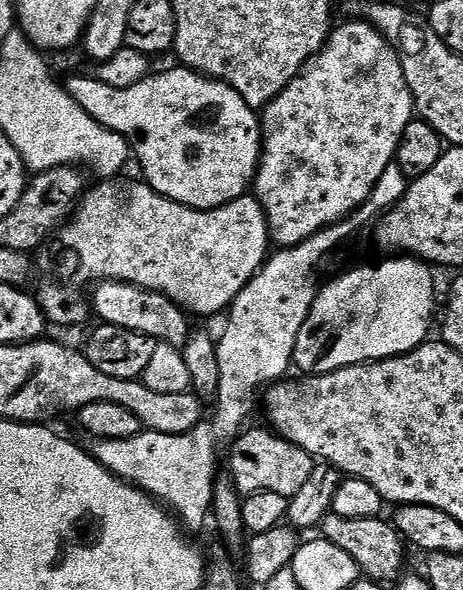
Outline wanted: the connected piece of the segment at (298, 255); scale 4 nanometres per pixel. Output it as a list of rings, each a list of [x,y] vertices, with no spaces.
[[[396,161],[389,163],[379,177],[371,197],[363,206],[358,207],[346,219],[325,227],[313,234],[312,237],[296,246],[284,247],[276,250],[261,267],[260,271],[253,276],[237,295],[230,307],[223,335],[218,338],[216,356],[219,357],[219,389],[215,406],[217,416],[213,423],[203,421],[195,429],[178,435],[167,433],[155,433],[154,431],[142,430],[140,435],[130,439],[102,439],[94,442],[91,454],[105,466],[113,475],[118,475],[125,483],[132,483],[140,491],[145,491],[154,499],[160,501],[186,528],[193,531],[201,531],[205,527],[205,519],[210,518],[213,509],[213,485],[219,478],[217,472],[217,446],[220,443],[228,444],[237,438],[242,430],[245,415],[253,411],[253,395],[255,389],[267,387],[282,380],[289,367],[293,365],[295,345],[299,330],[303,327],[310,313],[310,305],[314,303],[316,288],[312,287],[315,279],[315,267],[319,266],[337,247],[357,234],[361,228],[369,226],[380,218],[386,211],[397,204],[406,193],[409,180],[400,169]]]

